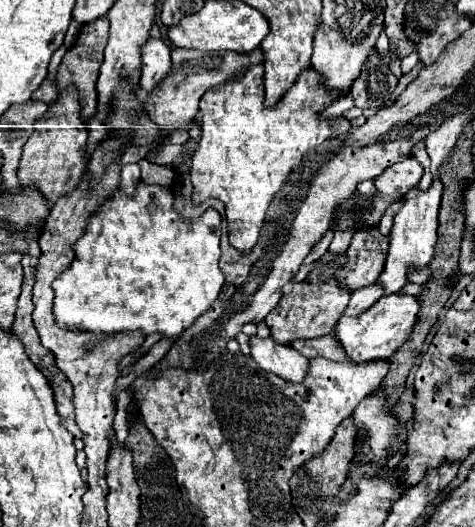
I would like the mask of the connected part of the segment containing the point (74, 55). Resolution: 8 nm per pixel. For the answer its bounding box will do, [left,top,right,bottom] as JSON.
[56,16,108,120]

